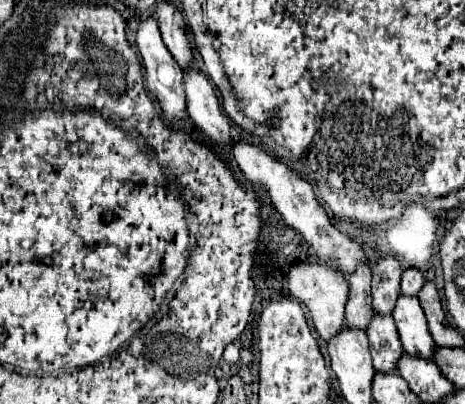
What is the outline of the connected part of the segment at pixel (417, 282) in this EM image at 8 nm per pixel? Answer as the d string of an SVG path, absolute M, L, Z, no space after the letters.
M407 269L403 273L403 277L401 277L401 291L403 291L403 295L417 297L417 293L421 291L423 285L425 285L425 277L417 269Z

